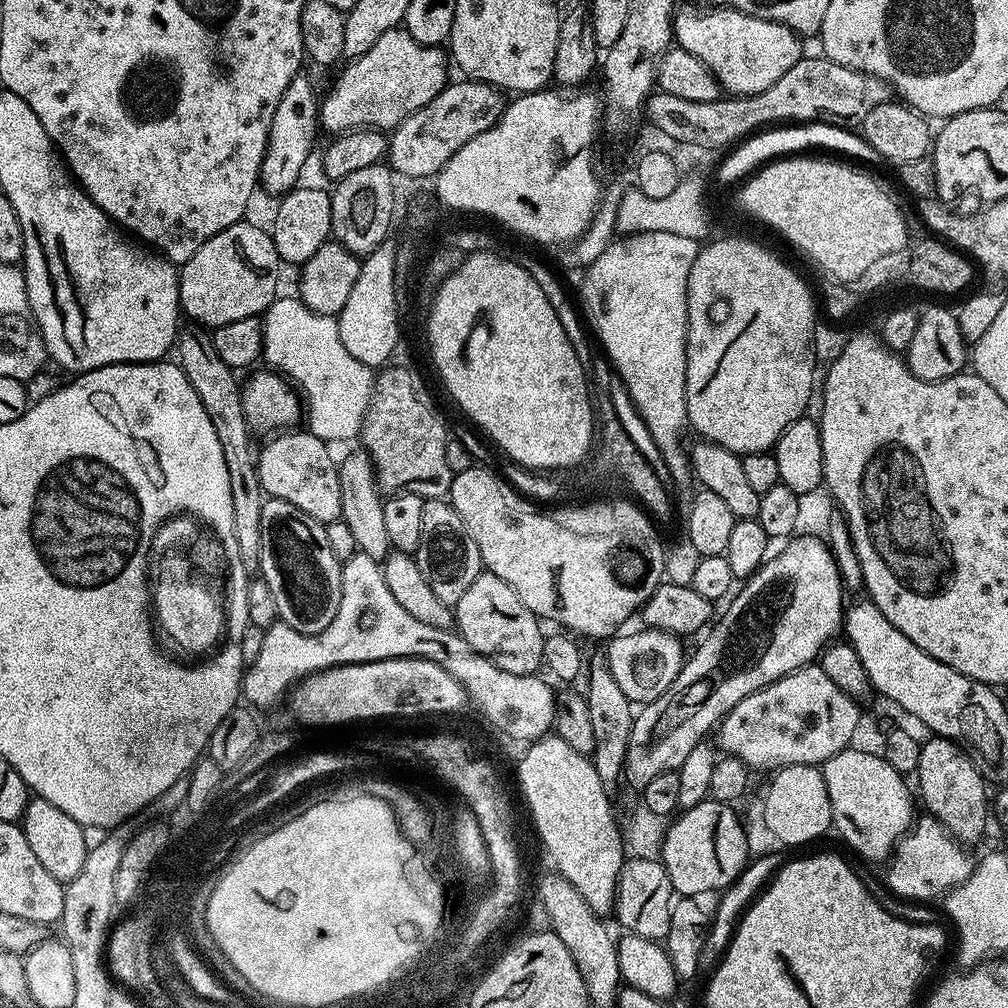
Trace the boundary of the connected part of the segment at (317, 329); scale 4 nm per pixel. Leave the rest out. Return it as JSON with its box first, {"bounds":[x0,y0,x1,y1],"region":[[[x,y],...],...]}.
{"bounds":[262,295,373,442],"region":[[[295,295],[283,296],[273,300],[262,313],[263,363],[283,374],[298,389],[306,409],[307,431],[325,442],[359,437],[360,423],[364,421],[372,393],[373,369],[358,362],[358,358],[342,346],[337,317],[310,310]]]}

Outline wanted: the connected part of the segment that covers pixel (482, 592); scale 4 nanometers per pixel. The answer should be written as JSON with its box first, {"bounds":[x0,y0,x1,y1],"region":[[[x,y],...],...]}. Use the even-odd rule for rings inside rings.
{"bounds":[454,570,545,676],"region":[[[487,570],[481,571],[480,576],[474,578],[474,582],[470,582],[466,594],[462,594],[462,598],[458,598],[454,606],[455,631],[460,633],[460,637],[471,646],[474,652],[482,654],[487,660],[494,661],[499,668],[510,674],[530,676],[541,671],[545,633],[540,632],[540,627],[542,627],[541,621],[522,602],[522,598],[514,594],[512,587]]]}

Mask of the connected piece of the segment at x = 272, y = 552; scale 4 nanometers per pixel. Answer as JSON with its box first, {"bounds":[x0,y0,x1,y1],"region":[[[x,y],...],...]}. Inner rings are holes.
{"bounds":[259,499,342,634],"region":[[[265,499],[262,506],[262,546],[259,575],[274,594],[277,617],[285,628],[318,634],[334,622],[342,598],[342,561],[330,550],[325,525],[285,500]]]}

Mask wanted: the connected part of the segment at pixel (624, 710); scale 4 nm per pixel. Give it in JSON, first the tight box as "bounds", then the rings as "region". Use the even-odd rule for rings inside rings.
{"bounds":[586,654,634,786],"region":[[[598,654],[590,660],[586,668],[586,676],[588,672],[588,688],[586,687],[586,695],[588,697],[588,705],[590,706],[590,719],[592,729],[594,729],[594,750],[591,754],[592,765],[598,770],[598,774],[602,778],[605,786],[613,786],[612,784],[620,784],[622,773],[624,770],[624,759],[626,758],[626,746],[630,738],[630,730],[632,729],[632,718],[634,715],[634,704],[628,700],[625,694],[622,694],[621,687],[614,682],[614,675],[608,669],[608,663],[603,655]]]}

